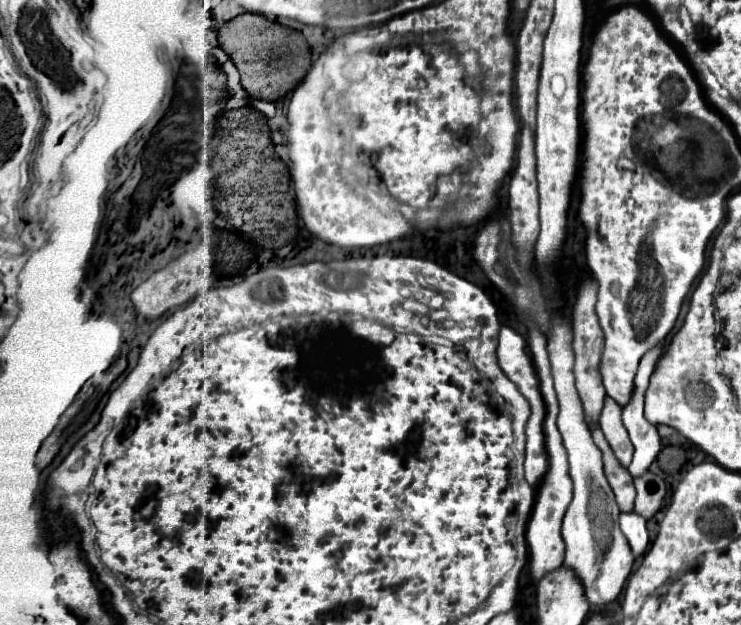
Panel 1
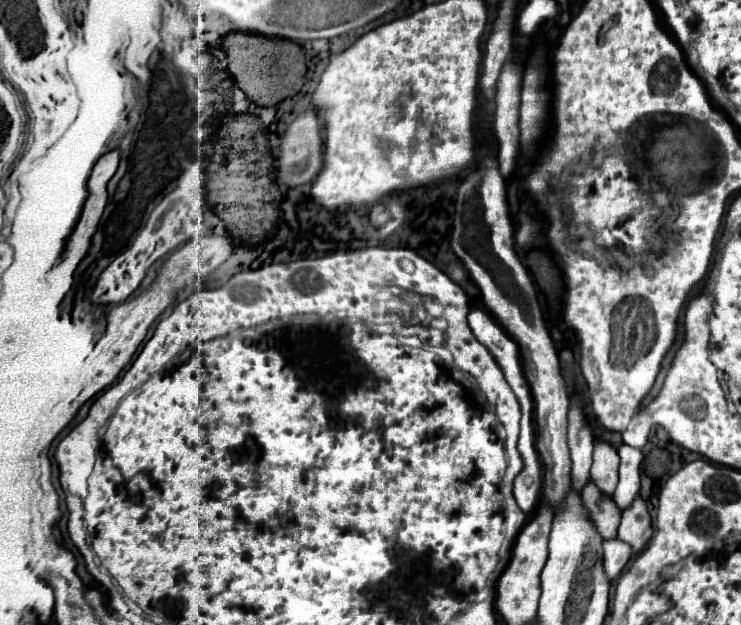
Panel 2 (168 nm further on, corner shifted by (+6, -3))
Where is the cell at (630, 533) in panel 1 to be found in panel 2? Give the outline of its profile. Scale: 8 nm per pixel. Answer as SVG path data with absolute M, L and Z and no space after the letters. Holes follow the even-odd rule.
M613 537L603 543L603 551L605 551L605 571L607 571L609 579L617 579L623 573L623 569L627 567L627 563L631 561L633 547L629 543Z

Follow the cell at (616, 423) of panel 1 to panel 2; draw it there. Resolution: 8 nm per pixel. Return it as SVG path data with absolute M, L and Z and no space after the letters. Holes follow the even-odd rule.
M597 439L595 451L593 451L593 467L591 467L591 479L601 487L603 493L613 493L617 487L619 477L619 455L617 449L609 443Z

